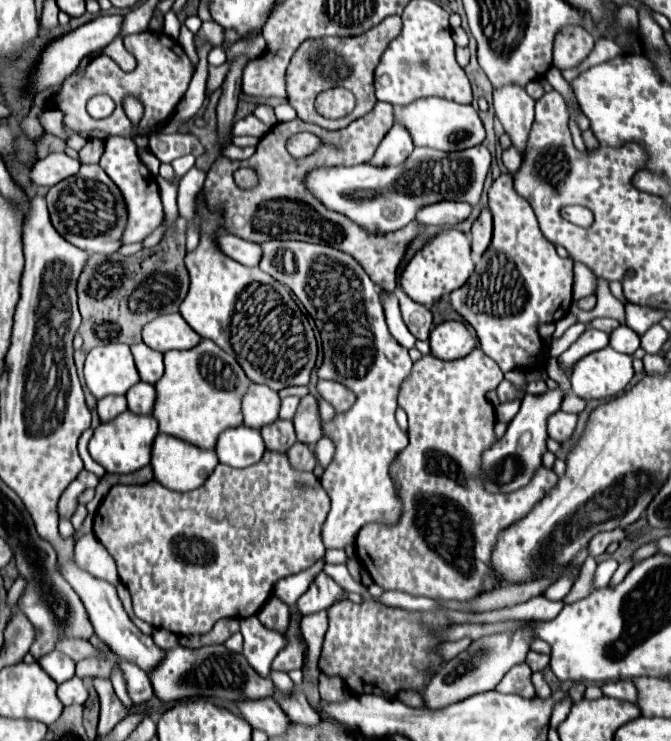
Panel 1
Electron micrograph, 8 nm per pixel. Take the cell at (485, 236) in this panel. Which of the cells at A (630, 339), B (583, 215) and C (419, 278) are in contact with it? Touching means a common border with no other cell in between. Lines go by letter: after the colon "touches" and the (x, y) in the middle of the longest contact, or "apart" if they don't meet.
A: apart
B: apart
C: touches (471, 248)

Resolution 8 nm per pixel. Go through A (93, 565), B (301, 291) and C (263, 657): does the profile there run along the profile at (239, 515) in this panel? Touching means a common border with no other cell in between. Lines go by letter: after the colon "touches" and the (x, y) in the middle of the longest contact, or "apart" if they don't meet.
A: touches (109, 555)
B: touches (327, 512)
C: touches (248, 617)

